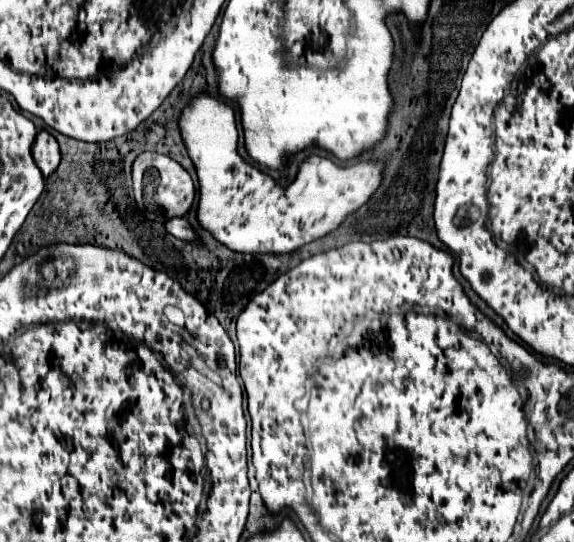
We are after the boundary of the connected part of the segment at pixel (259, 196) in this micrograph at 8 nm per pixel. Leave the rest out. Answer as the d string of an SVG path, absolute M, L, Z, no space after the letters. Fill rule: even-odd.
M197 95L193 103L183 109L179 127L199 175L199 223L231 251L291 253L337 229L343 219L367 203L381 185L383 165L379 161L361 161L353 167L339 167L331 159L311 155L301 163L295 183L279 187L269 175L253 169L239 157L235 113L229 105L211 99L209 95ZM293 195L305 195L307 199L291 199Z

